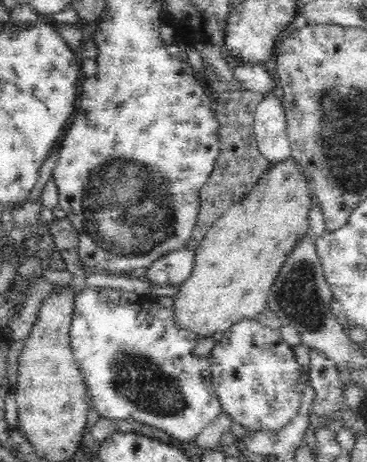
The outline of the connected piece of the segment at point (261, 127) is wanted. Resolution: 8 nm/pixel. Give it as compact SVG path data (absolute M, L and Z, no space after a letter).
M267 94L257 105L254 134L258 141L257 149L272 166L286 164L292 159L286 111L277 96Z

